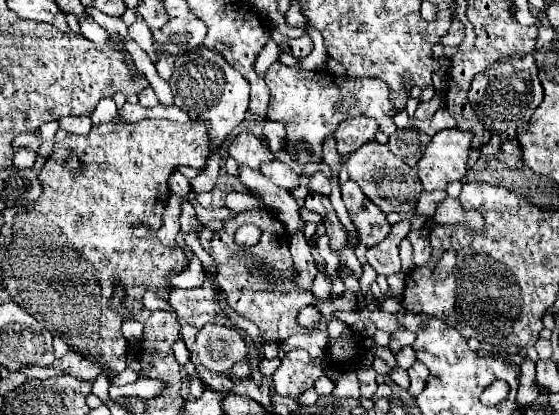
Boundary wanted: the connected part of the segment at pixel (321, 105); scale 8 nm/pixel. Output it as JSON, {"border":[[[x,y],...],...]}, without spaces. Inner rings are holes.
{"border":[[[280,61],[272,63],[264,75],[264,81],[270,89],[268,119],[280,121],[286,127],[284,151],[298,163],[322,163],[322,145],[336,127],[356,115],[366,115],[378,121],[382,133],[392,135],[396,131],[390,111],[394,105],[388,101],[388,85],[376,79],[352,79],[352,77],[334,77],[334,75],[310,75],[308,69],[298,65],[288,67]]]}

